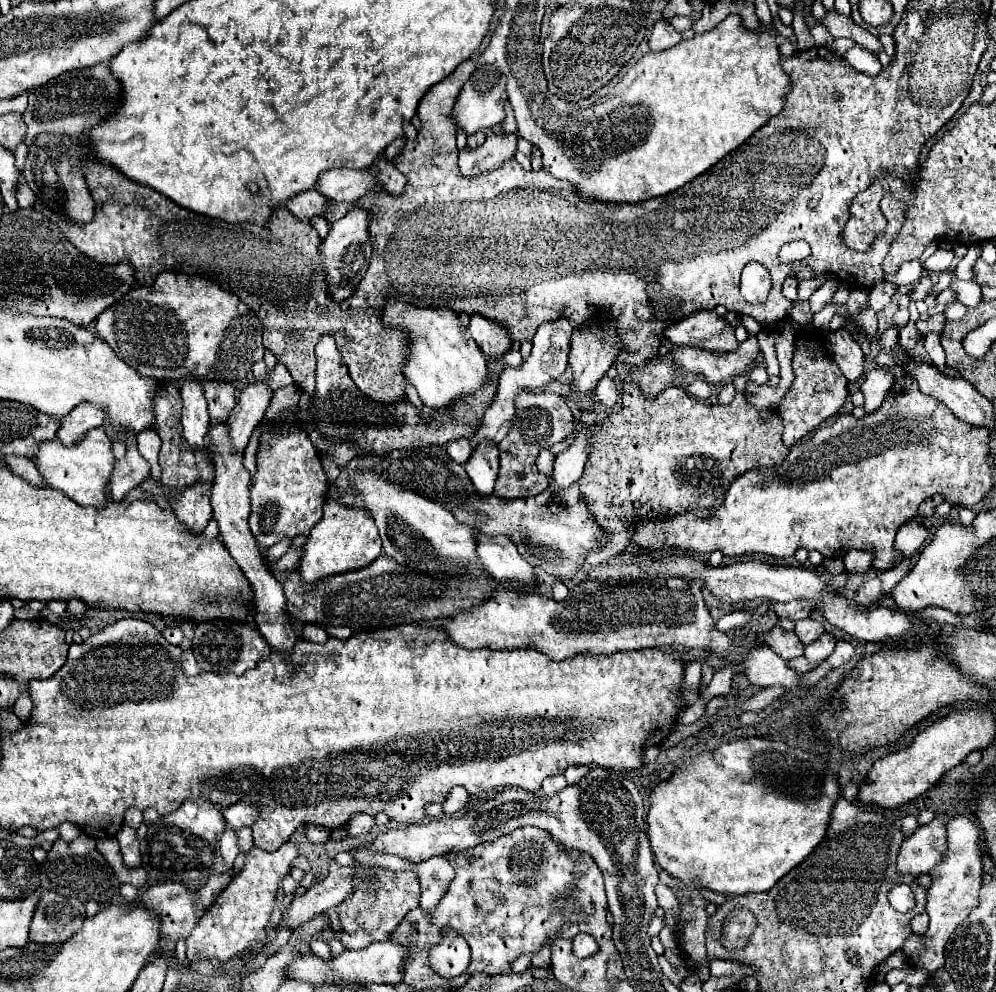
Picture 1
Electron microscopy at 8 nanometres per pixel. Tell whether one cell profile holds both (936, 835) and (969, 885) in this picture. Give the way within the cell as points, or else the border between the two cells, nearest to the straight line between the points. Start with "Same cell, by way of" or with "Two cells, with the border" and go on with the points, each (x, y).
Two cells, with the border (930, 875), (930, 872), (944, 861), (945, 855), (948, 853), (946, 828), (949, 819)

